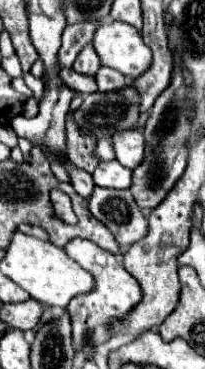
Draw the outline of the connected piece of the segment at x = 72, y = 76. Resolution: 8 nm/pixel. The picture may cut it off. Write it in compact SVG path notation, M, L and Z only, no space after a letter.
M63 68L59 72L59 76L65 82L65 86L69 86L77 94L91 94L91 92L97 90L97 84L95 84L93 76L83 76L83 74L79 74L71 68Z

